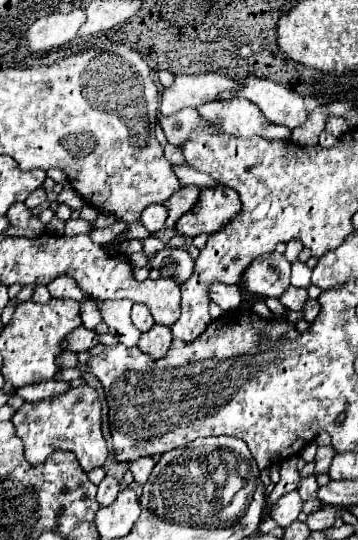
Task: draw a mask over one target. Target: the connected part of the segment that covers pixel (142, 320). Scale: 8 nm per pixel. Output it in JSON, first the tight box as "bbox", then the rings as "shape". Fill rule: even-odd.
{"bbox":[132,304,154,332],"shape":[[[134,304],[132,306],[132,322],[140,332],[148,332],[148,328],[154,326],[154,318],[144,304]]]}

